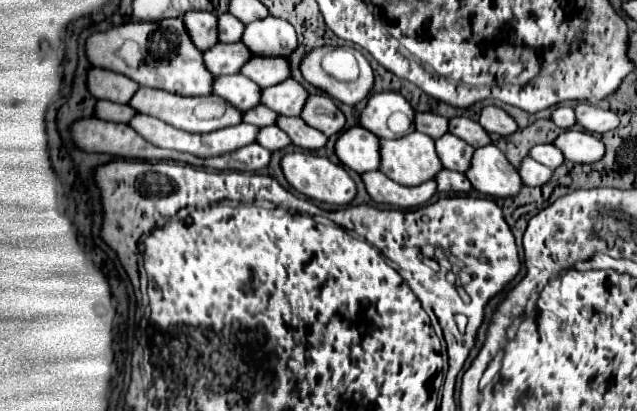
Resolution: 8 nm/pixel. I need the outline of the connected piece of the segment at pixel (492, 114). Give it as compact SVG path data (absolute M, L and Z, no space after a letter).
M487 105L483 111L481 111L481 117L479 117L479 123L481 127L485 127L489 133L499 133L499 135L511 135L519 129L517 121L503 109L495 107L495 105Z

